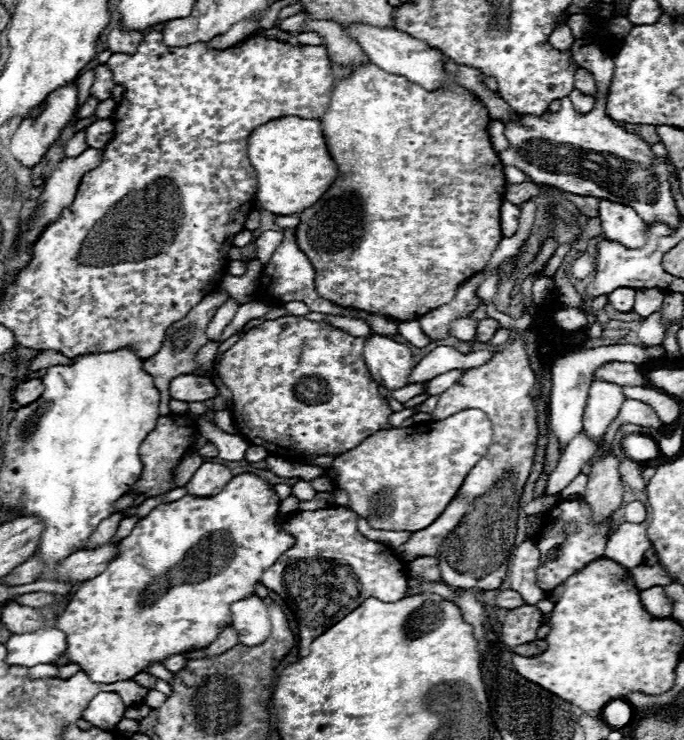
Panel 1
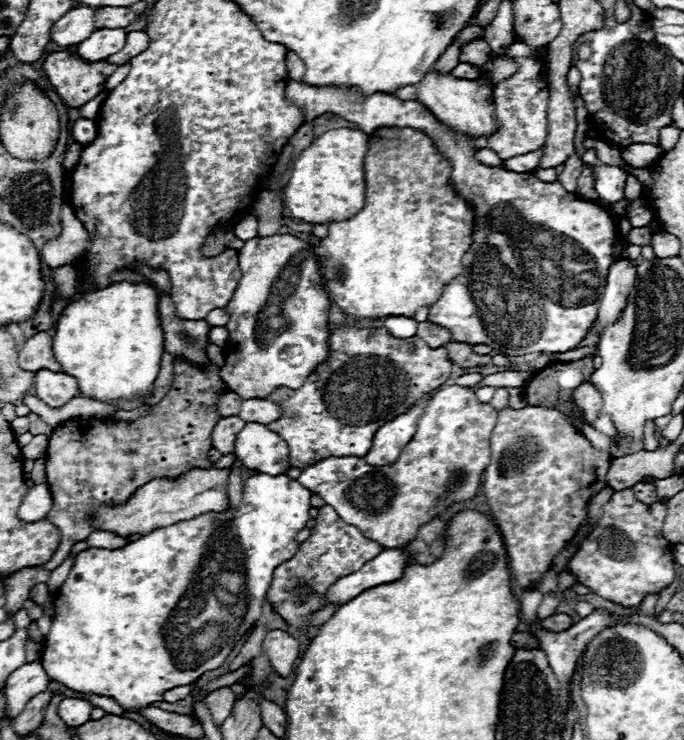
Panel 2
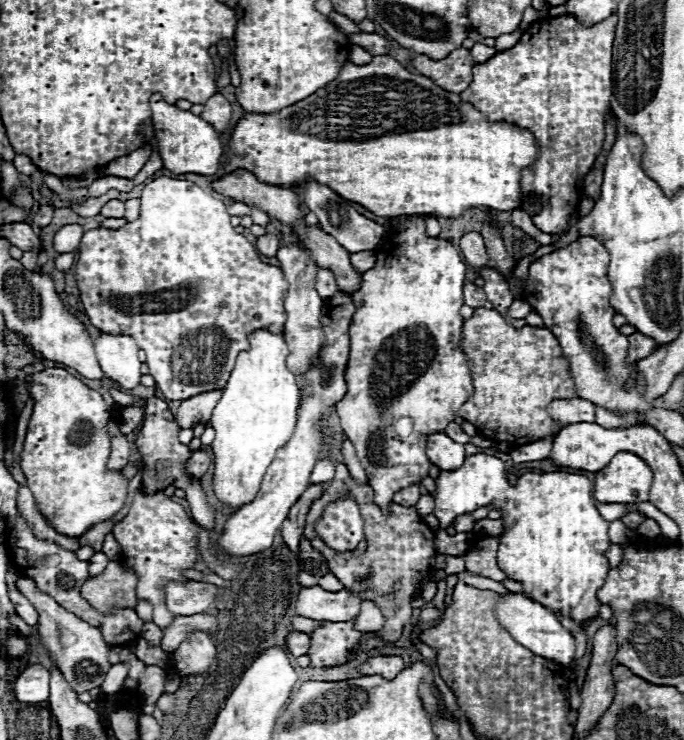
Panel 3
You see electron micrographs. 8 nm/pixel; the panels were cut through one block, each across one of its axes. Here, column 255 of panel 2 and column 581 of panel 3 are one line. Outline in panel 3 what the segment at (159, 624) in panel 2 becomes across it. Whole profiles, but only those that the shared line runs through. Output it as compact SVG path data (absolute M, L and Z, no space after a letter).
M472 454L458 470L440 472L436 478L436 510L434 516L440 520L440 528L448 528L458 514L474 512L484 506L494 506L502 512L504 532L498 546L498 566L512 580L520 582L524 594L530 600L544 604L550 612L560 612L574 622L586 622L598 616L600 600L596 592L604 586L608 576L608 558L604 552L612 546L608 538L608 522L598 514L594 506L592 482L580 474L568 472L548 472L548 474L522 474L516 484L510 484L504 474L504 462L488 454Z

